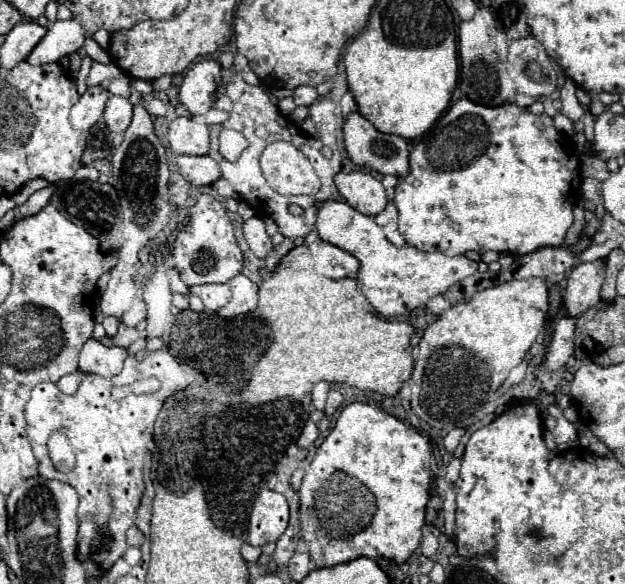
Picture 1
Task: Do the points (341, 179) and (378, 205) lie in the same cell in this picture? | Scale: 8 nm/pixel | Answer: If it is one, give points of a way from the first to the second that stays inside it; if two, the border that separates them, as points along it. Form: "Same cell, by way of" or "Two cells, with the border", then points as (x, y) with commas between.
Same cell, by way of (354, 183), (360, 192)

